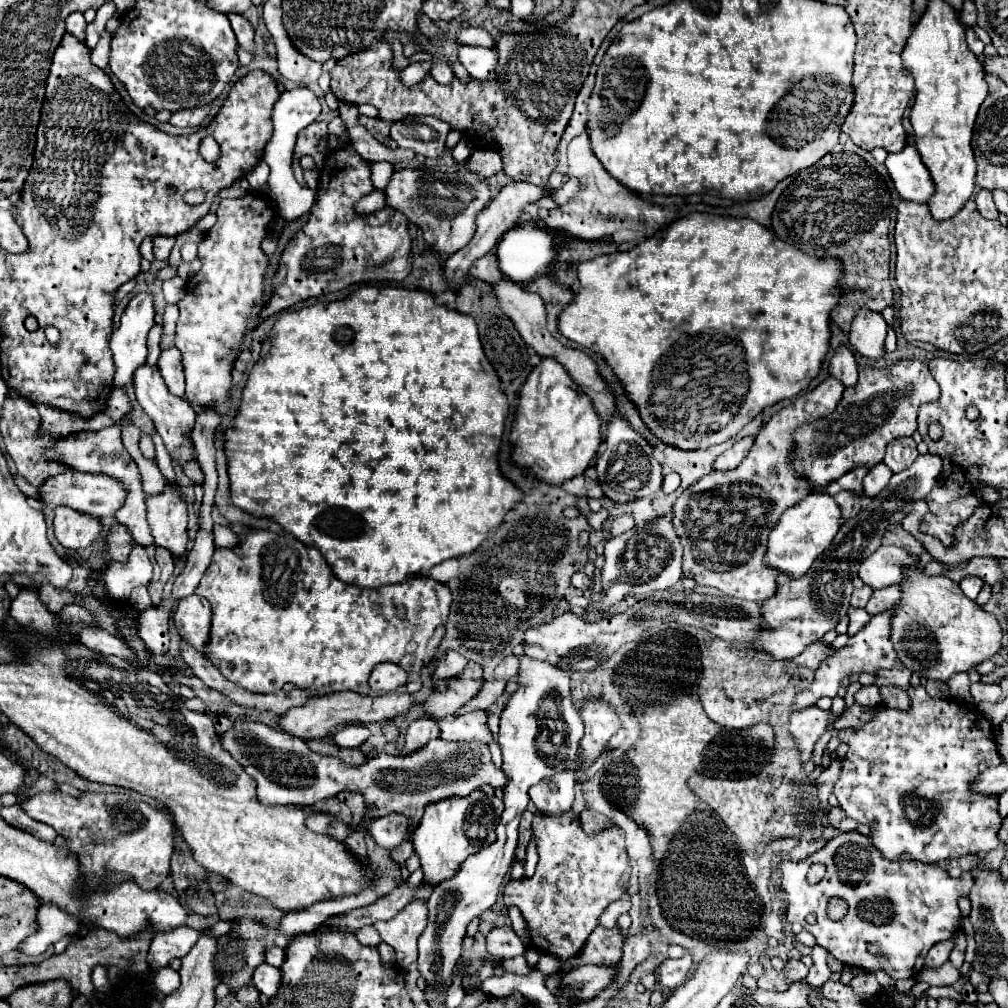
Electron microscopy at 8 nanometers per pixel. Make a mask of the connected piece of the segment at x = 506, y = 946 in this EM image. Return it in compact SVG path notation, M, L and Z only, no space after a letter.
M500 926L492 928L486 936L486 948L496 958L514 958L526 952L526 946L518 938L518 934L512 930L512 926Z

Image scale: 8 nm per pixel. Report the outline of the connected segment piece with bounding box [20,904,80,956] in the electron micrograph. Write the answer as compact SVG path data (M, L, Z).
M42 904L38 922L40 922L40 934L28 938L28 942L22 942L20 952L30 956L42 954L50 944L58 942L62 936L78 932L78 926L80 926L76 918L68 918L64 910L60 910L58 906L48 906L48 904Z

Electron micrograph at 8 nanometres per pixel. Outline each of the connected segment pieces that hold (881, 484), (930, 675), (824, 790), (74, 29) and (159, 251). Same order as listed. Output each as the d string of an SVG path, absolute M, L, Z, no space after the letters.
M884 462L876 464L874 468L870 468L870 474L864 478L864 494L866 496L880 494L888 486L890 478L892 478L892 470L888 470Z
M918 566L904 574L902 600L894 606L892 620L892 644L896 646L900 662L912 672L924 672L928 680L948 682L950 676L974 670L1002 648L1004 630L994 614L964 596L960 586L950 578L928 578Z
M834 756L832 760L830 760L830 766L818 776L818 780L816 780L816 784L818 784L818 798L820 798L820 802L822 802L822 808L828 808L828 798L830 798L830 794L832 794L832 790L834 790L834 784L836 784L836 780L840 778L840 770L842 770L842 760L838 758L838 756Z
M72 12L72 14L66 18L66 30L68 30L70 34L76 34L76 38L84 40L84 32L86 32L84 14L82 14L82 12Z
M166 236L154 238L154 258L157 260L166 260L170 256L172 246L174 246L174 238L166 238Z

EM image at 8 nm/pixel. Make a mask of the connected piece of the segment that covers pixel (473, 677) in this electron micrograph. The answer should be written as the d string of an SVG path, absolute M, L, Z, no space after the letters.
M470 662L460 674L460 682L456 686L448 686L442 694L430 694L424 702L426 714L432 718L444 718L448 714L456 714L464 704L468 704L484 684L484 670L478 662Z

